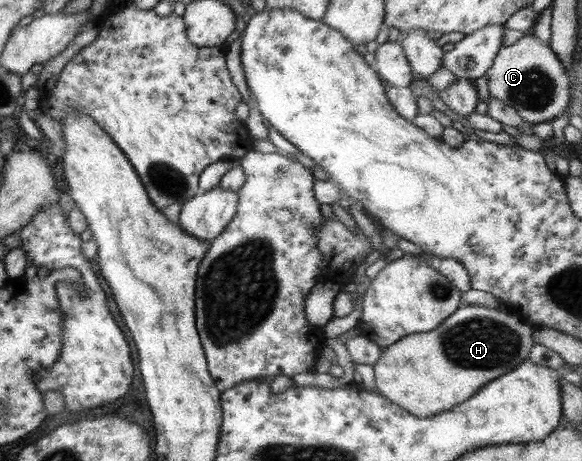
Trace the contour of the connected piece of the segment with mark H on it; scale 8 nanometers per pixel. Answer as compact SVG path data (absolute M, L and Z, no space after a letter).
M485 306L459 307L448 318L445 318L436 329L426 333L410 334L401 338L394 344L382 348L378 362L372 364L375 374L376 392L394 402L395 405L401 406L410 414L420 418L428 418L446 410L459 408L462 402L466 402L471 396L474 396L474 394L476 394L476 392L478 392L486 383L510 372L514 367L529 358L528 354L530 354L530 348L535 344L532 334L534 334L534 327L531 324L517 315L510 314L502 307L496 309L486 308Z

